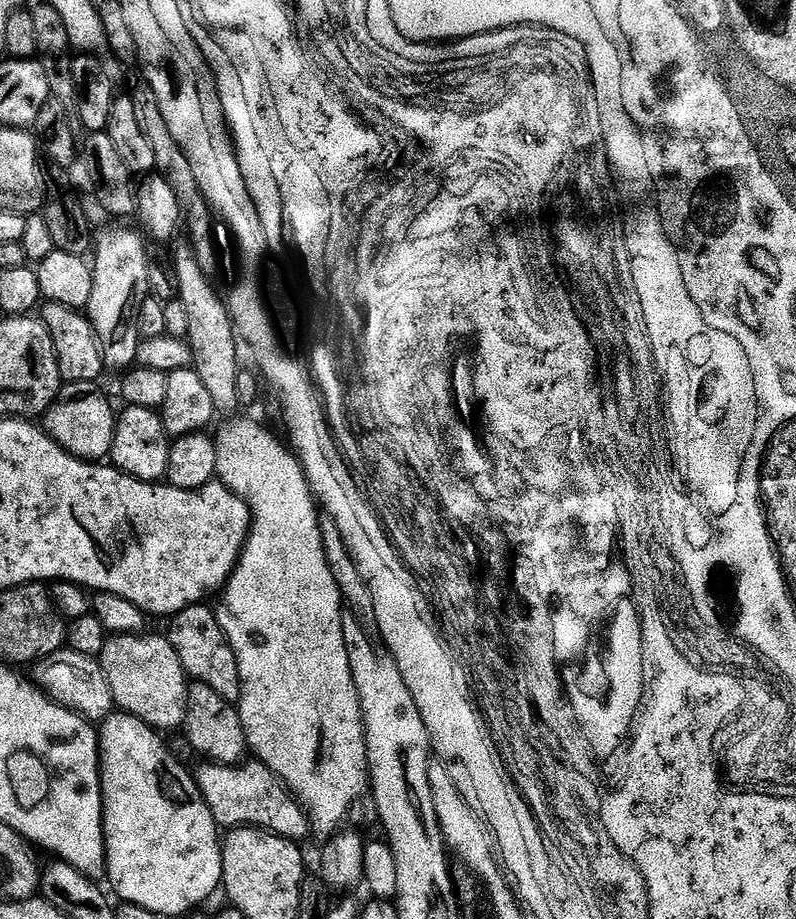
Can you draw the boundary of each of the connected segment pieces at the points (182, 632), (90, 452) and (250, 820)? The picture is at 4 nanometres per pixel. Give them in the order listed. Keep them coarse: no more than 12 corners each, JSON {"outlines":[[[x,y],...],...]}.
{"outlines":[[[207,603],[171,617],[168,641],[195,683],[236,706],[238,662]],[[65,383],[44,433],[78,460],[112,451],[117,413],[95,383]],[[259,760],[194,779],[221,829],[309,839],[304,809]]]}

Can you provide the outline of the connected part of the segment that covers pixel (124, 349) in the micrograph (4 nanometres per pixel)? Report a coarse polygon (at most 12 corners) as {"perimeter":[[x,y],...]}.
{"perimeter":[[116,228],[94,259],[87,318],[108,372],[136,364],[150,296],[145,237]]}

